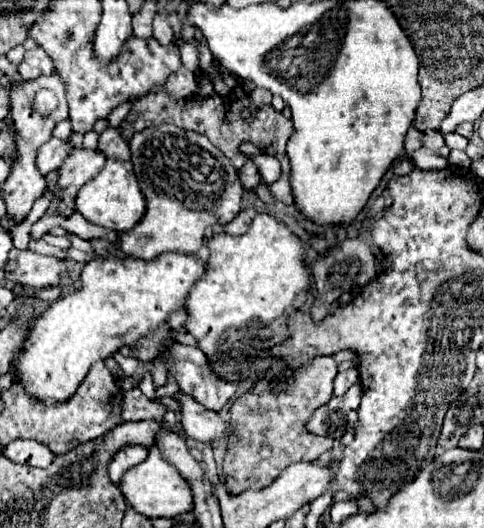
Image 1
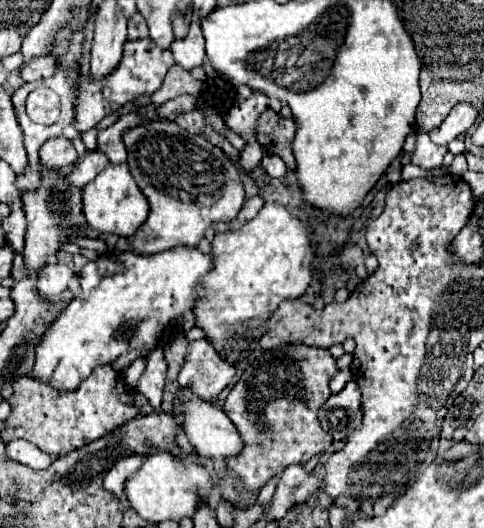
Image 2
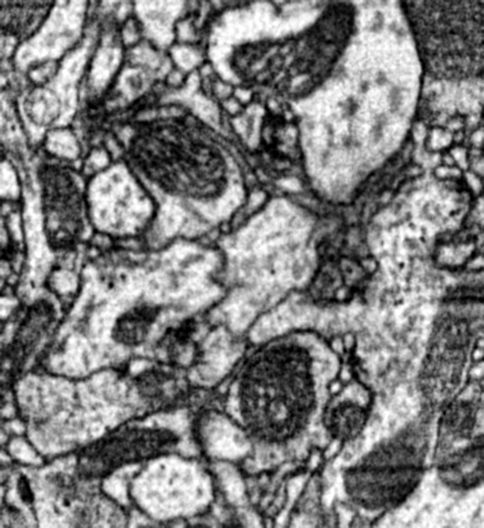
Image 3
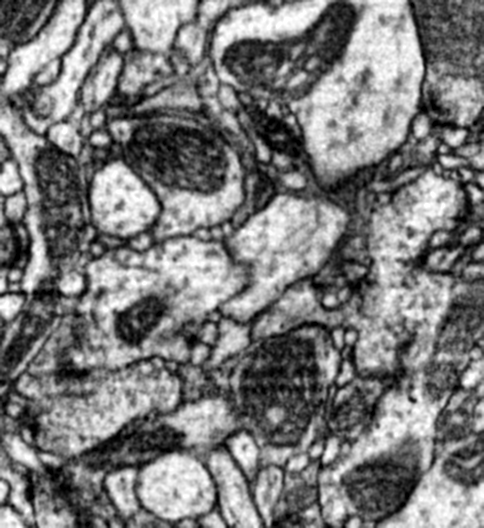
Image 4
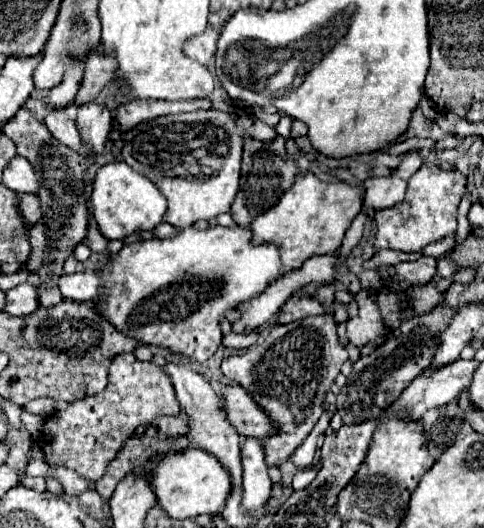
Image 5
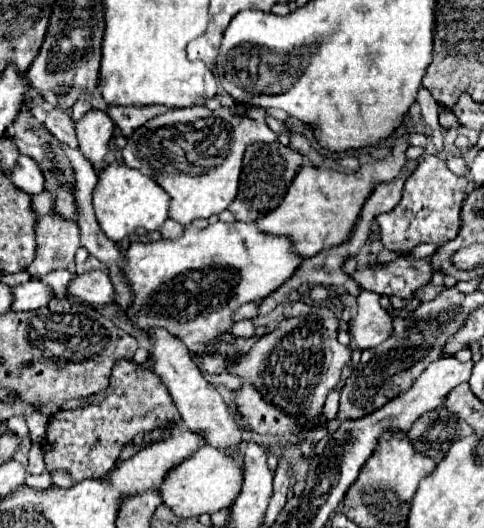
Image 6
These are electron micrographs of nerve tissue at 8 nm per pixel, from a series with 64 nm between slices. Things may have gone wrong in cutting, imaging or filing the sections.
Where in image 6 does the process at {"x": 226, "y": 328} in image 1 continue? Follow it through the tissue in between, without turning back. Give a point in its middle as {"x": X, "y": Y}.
{"x": 321, "y": 207}

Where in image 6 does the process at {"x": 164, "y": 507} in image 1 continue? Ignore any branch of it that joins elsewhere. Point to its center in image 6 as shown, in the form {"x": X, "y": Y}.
{"x": 211, "y": 481}

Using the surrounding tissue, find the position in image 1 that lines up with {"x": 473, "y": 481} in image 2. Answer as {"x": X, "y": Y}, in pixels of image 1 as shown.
{"x": 470, "y": 483}

